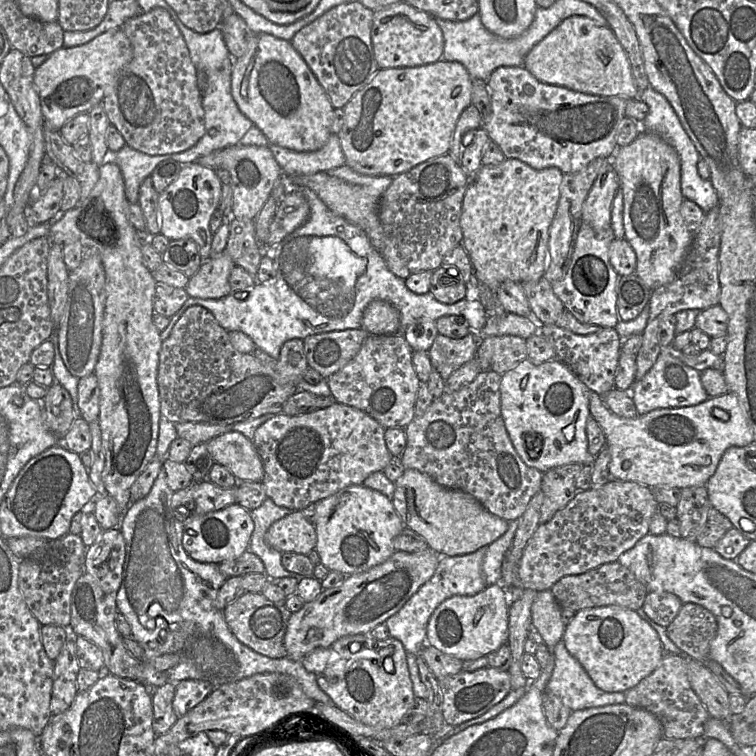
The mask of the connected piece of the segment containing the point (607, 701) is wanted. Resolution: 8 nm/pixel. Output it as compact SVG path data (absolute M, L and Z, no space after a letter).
M563 640L551 652L555 668L546 694L560 698L571 712L625 703L624 693L607 693L596 687L579 661L568 652Z

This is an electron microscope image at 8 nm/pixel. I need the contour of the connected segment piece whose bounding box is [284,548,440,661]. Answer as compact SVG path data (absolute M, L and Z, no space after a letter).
M428 548L418 553L395 551L386 561L369 570L346 576L338 586L324 589L313 601L293 613L284 637L287 657L302 661L317 648L330 648L342 637L369 634L376 626L385 623L435 573L439 555Z

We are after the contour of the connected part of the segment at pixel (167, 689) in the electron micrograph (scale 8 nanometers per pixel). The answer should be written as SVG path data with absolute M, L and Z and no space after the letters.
M167 682L166 684L150 688L152 691L152 726L157 736L168 732L179 719L173 710L173 699L177 683Z

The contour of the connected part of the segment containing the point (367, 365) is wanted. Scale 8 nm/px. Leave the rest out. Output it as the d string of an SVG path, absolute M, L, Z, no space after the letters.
M403 334L369 335L357 355L326 380L336 402L362 410L384 428L403 428L415 417L417 393L422 383L413 364L413 349Z

